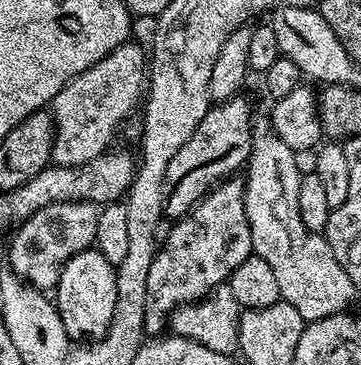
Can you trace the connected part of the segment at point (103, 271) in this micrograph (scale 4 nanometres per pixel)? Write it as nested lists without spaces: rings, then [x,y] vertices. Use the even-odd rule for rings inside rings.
[[[97,249],[76,253],[76,257],[72,257],[60,273],[56,306],[64,321],[64,329],[75,344],[85,345],[103,339],[112,325],[112,313],[116,309],[115,264],[109,263]]]

